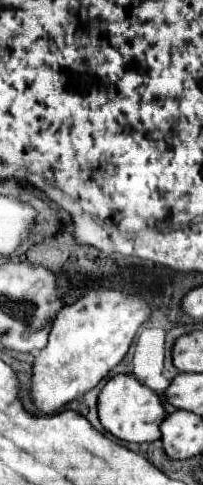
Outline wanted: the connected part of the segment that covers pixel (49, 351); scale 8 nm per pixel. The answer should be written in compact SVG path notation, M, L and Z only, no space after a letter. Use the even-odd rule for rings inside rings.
M103 288L89 290L75 304L63 306L51 324L47 346L35 356L29 384L35 408L41 414L55 414L95 388L123 360L135 332L149 314L151 308L139 296Z

